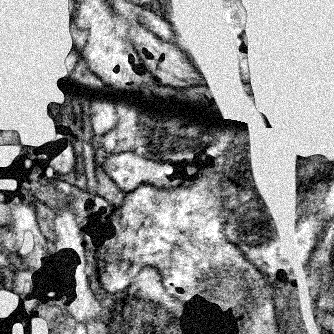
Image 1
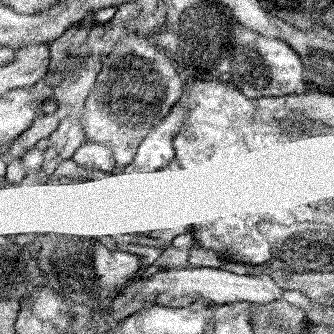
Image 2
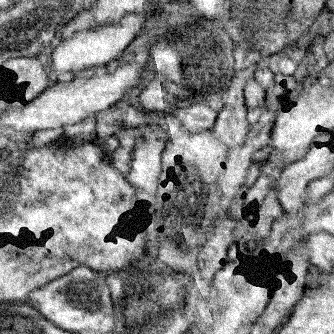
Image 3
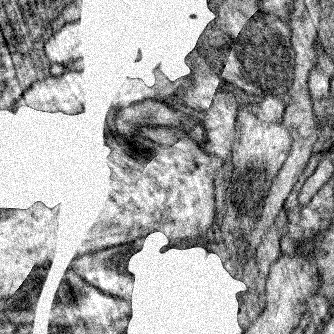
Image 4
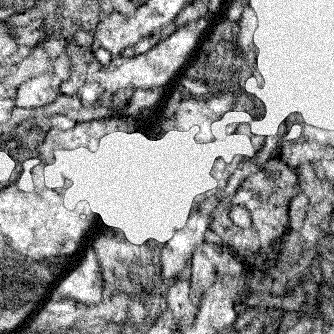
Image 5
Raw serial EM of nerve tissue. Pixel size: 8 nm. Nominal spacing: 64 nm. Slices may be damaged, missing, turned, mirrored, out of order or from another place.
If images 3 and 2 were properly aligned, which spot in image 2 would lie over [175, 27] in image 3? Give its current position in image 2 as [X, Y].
[83, 291]

